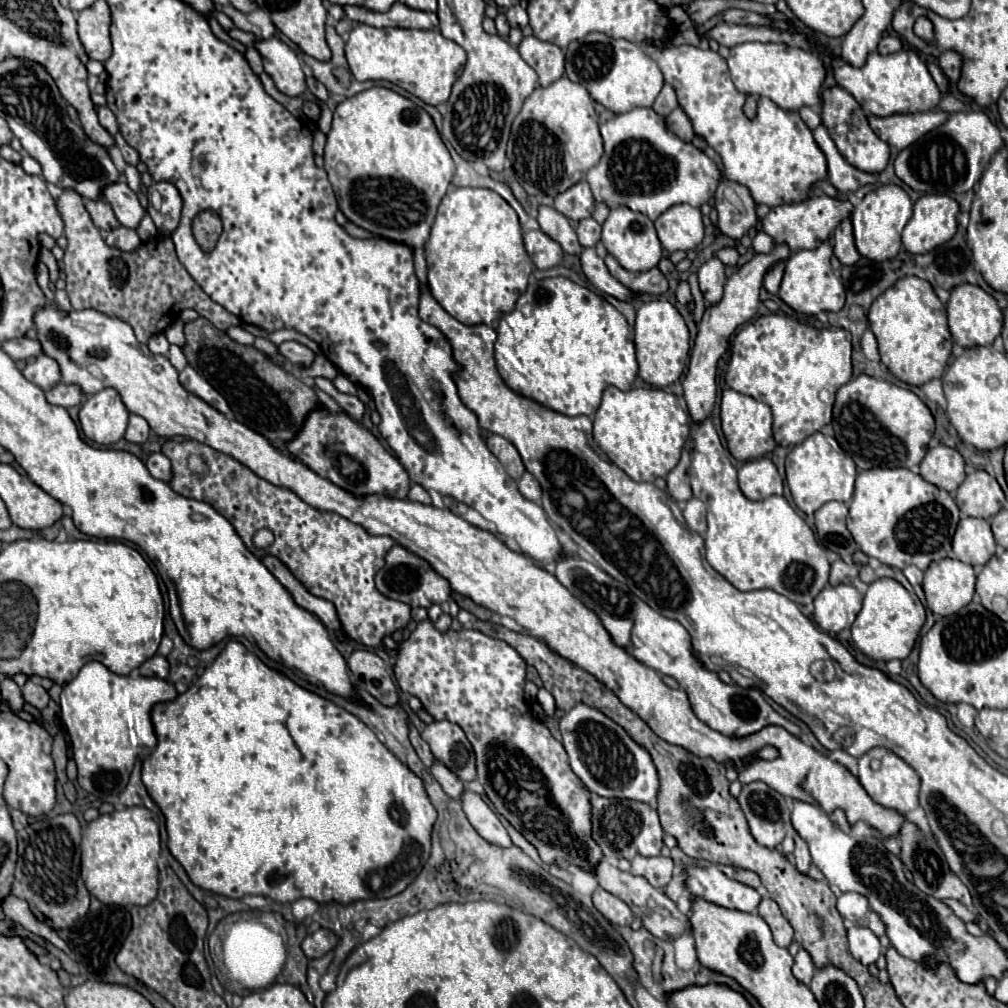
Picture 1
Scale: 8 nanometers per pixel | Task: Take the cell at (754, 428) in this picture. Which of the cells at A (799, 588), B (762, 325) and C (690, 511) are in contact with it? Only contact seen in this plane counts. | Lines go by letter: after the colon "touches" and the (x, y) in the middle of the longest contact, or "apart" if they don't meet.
A: touches (728, 454)
B: touches (759, 401)
C: apart

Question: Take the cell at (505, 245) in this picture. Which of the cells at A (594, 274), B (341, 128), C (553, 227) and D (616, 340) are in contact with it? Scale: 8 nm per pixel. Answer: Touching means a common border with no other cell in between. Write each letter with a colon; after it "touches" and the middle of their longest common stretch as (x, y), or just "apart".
A: apart
B: touches (434, 218)
C: apart
D: touches (514, 304)

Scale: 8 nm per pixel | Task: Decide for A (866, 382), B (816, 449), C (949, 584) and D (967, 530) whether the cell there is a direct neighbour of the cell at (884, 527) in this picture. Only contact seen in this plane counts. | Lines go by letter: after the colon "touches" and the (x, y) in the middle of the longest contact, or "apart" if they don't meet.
A: touches (887, 467)
B: touches (853, 488)
C: touches (937, 560)
D: touches (953, 535)

